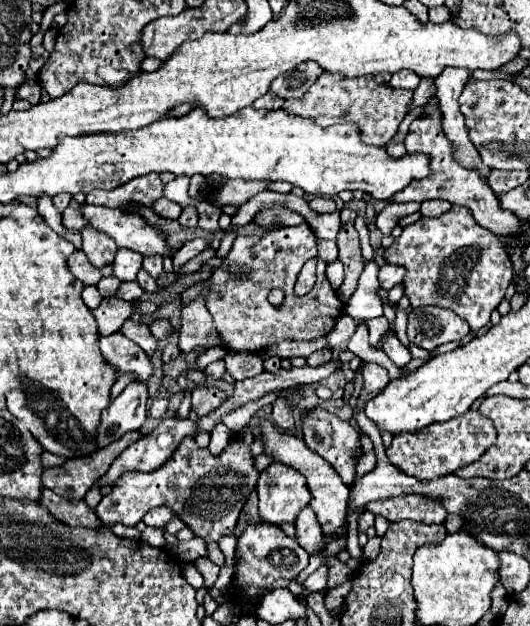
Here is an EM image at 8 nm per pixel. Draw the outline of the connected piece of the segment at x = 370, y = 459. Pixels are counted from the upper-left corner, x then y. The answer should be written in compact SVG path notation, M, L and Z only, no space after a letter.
M374 450L364 453L364 455L359 459L357 464L356 480L354 480L350 485L354 485L360 477L369 473L376 465L376 453Z

